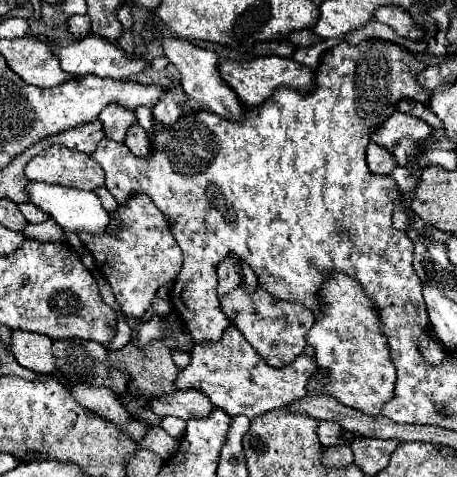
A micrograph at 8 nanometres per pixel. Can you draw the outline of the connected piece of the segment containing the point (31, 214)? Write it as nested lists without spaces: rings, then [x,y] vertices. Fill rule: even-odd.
[[[18,204],[18,208],[20,208],[20,212],[26,216],[28,222],[38,224],[38,222],[44,222],[44,220],[48,218],[48,214],[44,214],[44,212],[42,212],[40,208],[36,208],[34,204]]]

